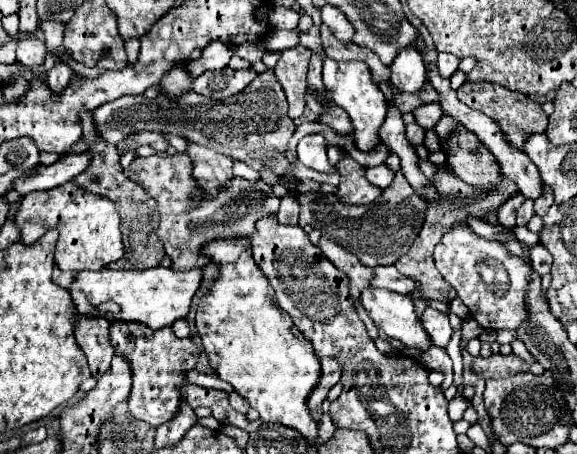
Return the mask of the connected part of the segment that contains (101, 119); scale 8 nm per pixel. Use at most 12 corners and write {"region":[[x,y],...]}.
{"region":[[273,70],[223,100],[121,96],[93,114],[119,144],[169,132],[279,178],[295,124]]}

